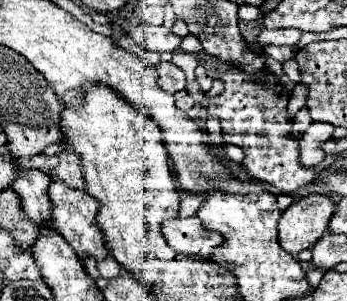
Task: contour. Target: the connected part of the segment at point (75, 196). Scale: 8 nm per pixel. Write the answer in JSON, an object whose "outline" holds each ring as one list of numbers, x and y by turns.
{"outline":[[52,181,48,187,48,197,52,203,52,215,50,215,50,229,60,233,68,245,76,251,78,259,82,261,84,257,92,257,96,261,106,259,110,253,104,247,104,239,102,239,102,231,96,225,96,211,98,211,98,201,94,197,90,197,86,191,78,191,78,189,66,189,66,185,62,185,62,181]]}

